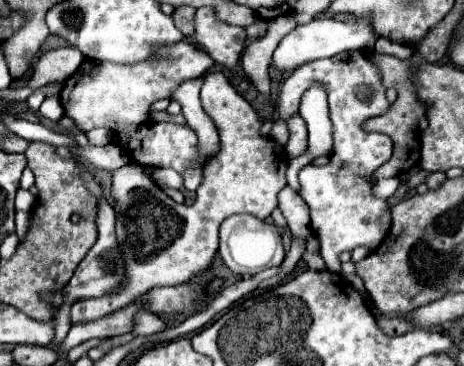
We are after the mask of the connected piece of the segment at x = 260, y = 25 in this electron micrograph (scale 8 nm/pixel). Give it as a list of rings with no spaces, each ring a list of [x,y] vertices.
[[[258,19],[252,25],[245,27],[245,29],[246,29],[247,37],[248,37],[246,41],[251,42],[266,34],[268,29],[268,22],[265,20]]]

